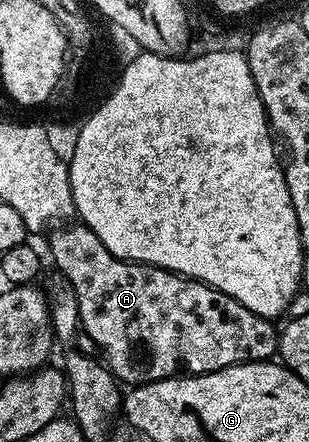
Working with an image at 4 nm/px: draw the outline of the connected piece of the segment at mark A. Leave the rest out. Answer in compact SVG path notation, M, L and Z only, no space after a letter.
M82 222L56 227L50 236L51 260L59 267L56 268L58 275L75 292L82 331L87 331L88 338L103 351L103 363L124 385L138 386L180 374L203 376L206 372L220 372L234 364L267 362L276 355L279 346L276 325L241 306L237 298L199 280L190 280L188 276L179 276L152 264L119 260L105 250L105 242L101 242L101 238L97 238L97 234Z

